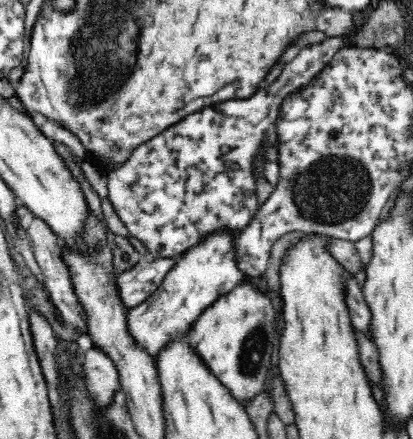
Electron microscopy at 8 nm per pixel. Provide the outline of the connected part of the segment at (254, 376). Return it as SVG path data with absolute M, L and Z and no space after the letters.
M245 279L229 294L205 308L186 336L190 347L194 347L198 357L202 357L206 363L206 368L218 377L226 389L230 390L232 397L243 406L264 390L270 356L278 338L278 315L268 294L260 292Z

